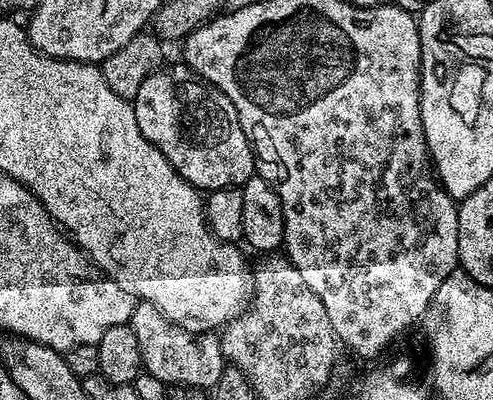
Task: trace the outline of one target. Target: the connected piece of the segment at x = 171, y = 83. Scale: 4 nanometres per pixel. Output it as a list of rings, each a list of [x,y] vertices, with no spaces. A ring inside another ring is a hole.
[[[186,64],[178,65],[171,67],[168,65],[166,68],[156,70],[143,81],[141,88],[137,88],[133,105],[137,116],[137,128],[141,128],[141,136],[152,142],[163,153],[165,160],[173,164],[175,171],[196,190],[210,192],[224,190],[230,186],[242,188],[250,178],[256,177],[257,159],[241,128],[238,112],[219,89],[208,86]]]

